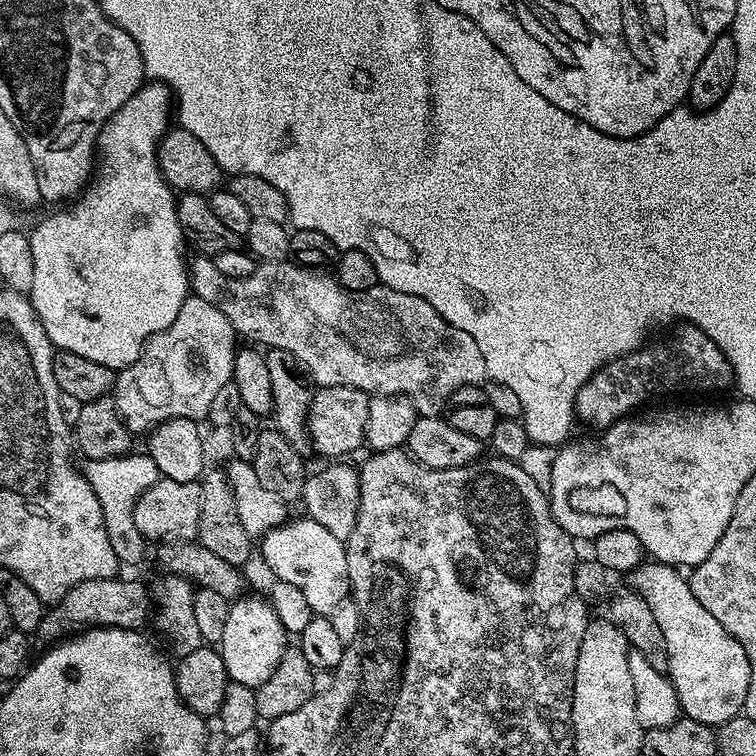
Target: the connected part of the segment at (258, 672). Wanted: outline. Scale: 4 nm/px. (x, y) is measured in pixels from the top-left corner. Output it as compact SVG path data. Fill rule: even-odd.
M248 594L229 607L218 650L222 654L222 662L226 662L229 681L257 689L262 686L262 682L266 682L266 678L270 678L270 674L274 674L289 644L289 633L284 631L282 622L278 622L278 614L274 614L272 605L267 599L260 597L259 600Z

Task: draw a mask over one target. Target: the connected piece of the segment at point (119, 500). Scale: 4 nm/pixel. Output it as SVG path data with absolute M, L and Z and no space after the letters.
M129 454L118 458L102 458L101 460L88 460L83 465L84 477L90 482L90 486L95 488L95 494L99 498L99 506L102 507L103 520L109 523L111 534L111 546L115 556L125 567L134 566L140 563L148 546L147 537L138 530L137 523L134 522L134 506L137 504L143 489L157 484L160 479L160 471L154 462L154 458L147 454Z

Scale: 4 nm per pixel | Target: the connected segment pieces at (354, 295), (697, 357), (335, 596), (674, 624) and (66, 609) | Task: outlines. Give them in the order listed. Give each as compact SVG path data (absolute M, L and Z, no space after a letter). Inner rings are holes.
M197 255L195 259L196 261L193 264L191 261L190 264L191 295L202 298L202 302L210 302L210 306L222 310L222 314L226 314L232 329L243 339L244 336L248 339L245 341L255 342L265 349L290 350L290 354L294 354L294 358L298 358L298 362L304 365L313 385L321 388L354 386L358 390L367 392L369 397L372 398L378 396L406 396L411 400L419 415L439 416L443 413L448 401L452 399L452 395L459 388L467 384L480 386L489 379L486 362L482 359L482 350L478 350L478 342L474 342L474 338L470 338L470 334L466 334L466 330L458 330L458 326L450 326L450 322L446 322L446 318L442 318L438 314L438 310L434 310L434 306L430 306L430 302L426 302L414 294L402 294L398 290L383 286L377 286L365 292L351 292L341 286L331 275L315 268L303 268L301 264L291 262L264 262L257 266L254 274L250 274L250 278L226 278L226 274L221 274L218 271L218 266L213 257Z
M681 323L680 328L668 344L652 344L641 346L627 356L620 356L617 360L611 360L609 364L600 368L593 376L578 390L576 395L575 419L584 424L589 424L595 430L609 428L614 422L624 419L625 416L635 413L639 404L647 402L651 396L680 396L683 392L716 392L733 383L732 366L728 359L722 354L722 350L711 338L692 324Z
M311 517L290 518L261 537L262 556L277 579L293 583L306 597L313 615L330 616L349 597L345 543Z
M648 560L630 574L630 580L633 591L642 594L661 627L667 650L666 674L678 694L681 713L711 728L741 715L750 686L746 650L694 597L687 577L671 564Z
M119 575L110 578L94 578L86 582L78 582L60 601L51 605L45 611L44 621L40 623L39 635L45 636L48 642L59 642L73 633L79 634L90 628L134 628L143 629L144 623L149 623L154 612L154 596L140 580L120 580Z

